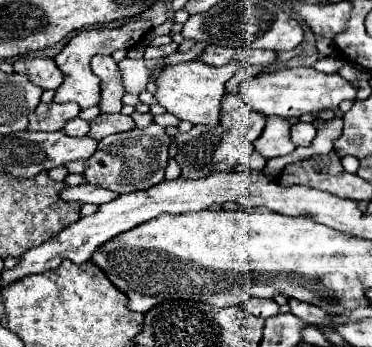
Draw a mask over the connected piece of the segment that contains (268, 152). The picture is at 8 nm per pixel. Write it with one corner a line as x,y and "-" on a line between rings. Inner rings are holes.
276,115
266,117
266,127
256,139
256,151
262,153
266,159
292,153
296,145
290,139
290,127
292,125
288,119
280,119

